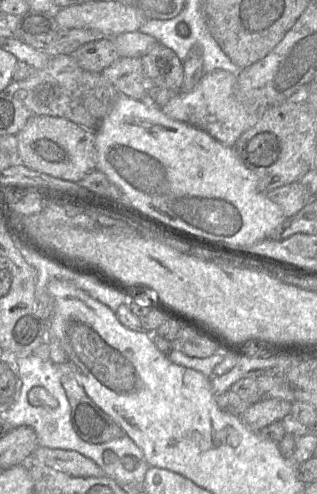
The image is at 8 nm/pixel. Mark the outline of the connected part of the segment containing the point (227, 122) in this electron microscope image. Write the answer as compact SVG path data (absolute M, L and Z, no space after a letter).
M225 70L205 73L192 91L179 93L160 108L169 118L199 128L223 145L234 147L239 137L253 127L265 111L248 110L235 98L236 81L237 76Z

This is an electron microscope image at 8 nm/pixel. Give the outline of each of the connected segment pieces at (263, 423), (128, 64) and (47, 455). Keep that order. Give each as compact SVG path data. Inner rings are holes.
M282 399L260 400L250 407L240 416L246 425L254 431L281 421L291 412L292 403Z
M120 58L102 71L117 92L138 101L147 101L146 81L140 58Z
M38 446L28 465L44 465L74 477L104 477L103 470L91 459L73 450Z

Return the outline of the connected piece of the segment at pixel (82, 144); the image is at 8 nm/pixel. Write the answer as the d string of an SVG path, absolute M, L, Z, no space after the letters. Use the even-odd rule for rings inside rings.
M31 117L16 135L16 161L31 170L78 183L96 169L95 133L64 118Z

